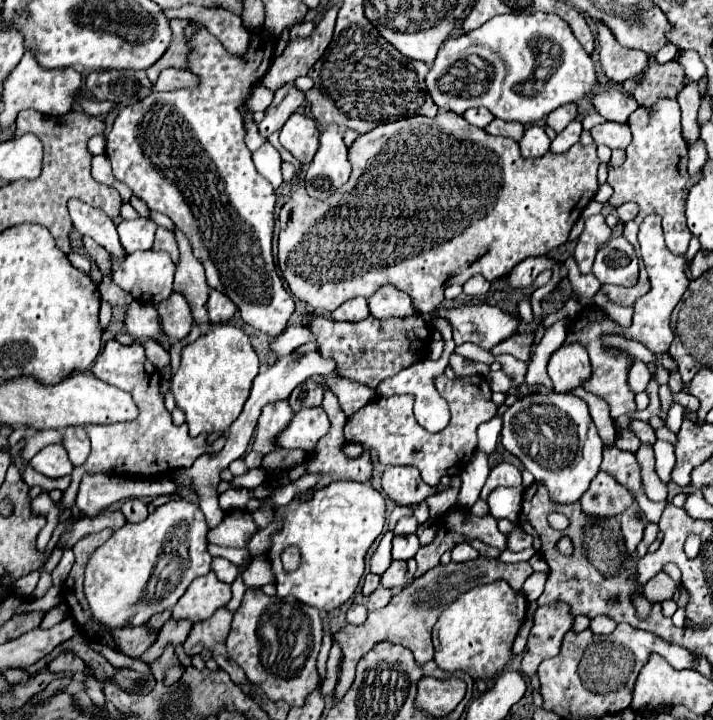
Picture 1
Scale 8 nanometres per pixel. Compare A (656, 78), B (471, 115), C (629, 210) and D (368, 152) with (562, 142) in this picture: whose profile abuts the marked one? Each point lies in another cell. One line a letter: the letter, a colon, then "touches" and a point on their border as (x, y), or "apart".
A: apart
B: apart
C: apart
D: touches (565, 150)

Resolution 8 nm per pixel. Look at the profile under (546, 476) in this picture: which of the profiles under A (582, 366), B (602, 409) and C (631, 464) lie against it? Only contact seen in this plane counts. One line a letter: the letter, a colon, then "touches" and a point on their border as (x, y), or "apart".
A: touches (560, 392)
B: touches (590, 416)
C: touches (601, 457)

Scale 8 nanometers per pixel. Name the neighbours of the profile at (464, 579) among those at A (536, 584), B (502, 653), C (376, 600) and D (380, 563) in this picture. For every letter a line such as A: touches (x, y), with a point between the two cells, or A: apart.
A: touches (525, 580)
B: touches (471, 588)
C: touches (379, 608)
D: apart

